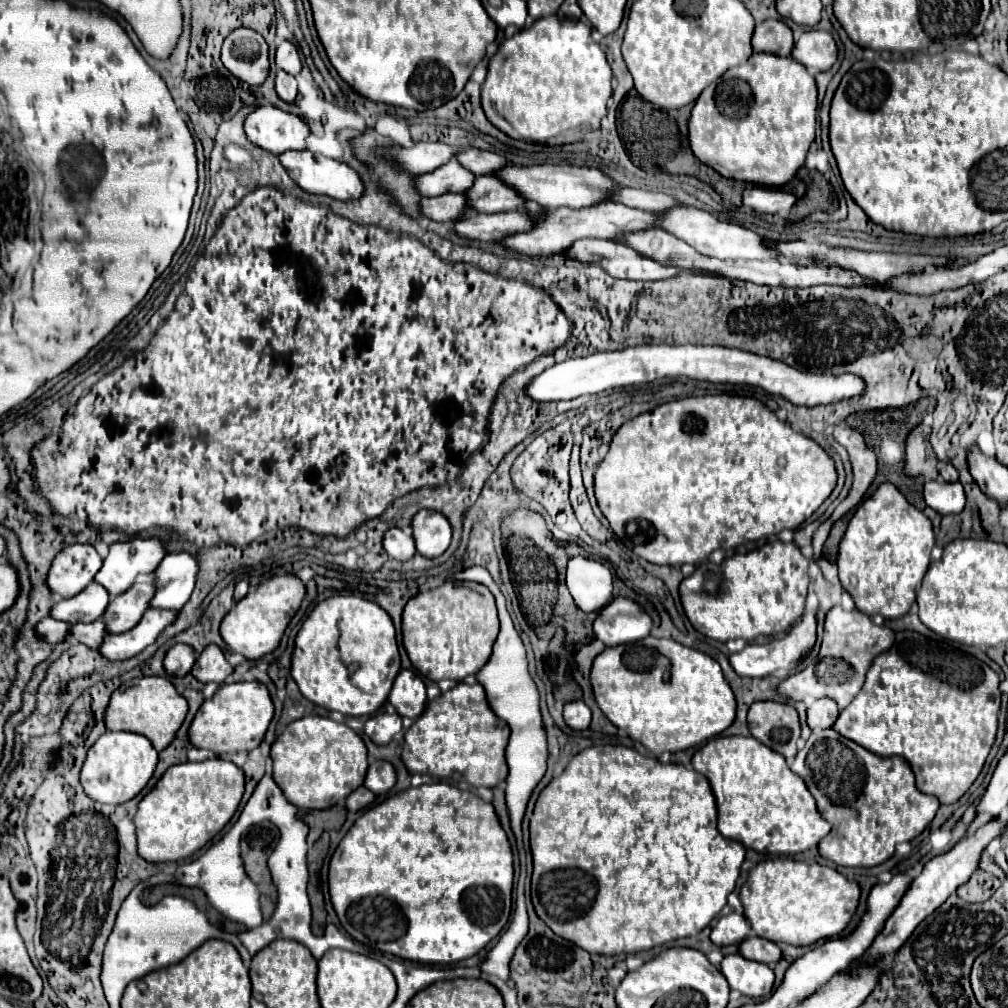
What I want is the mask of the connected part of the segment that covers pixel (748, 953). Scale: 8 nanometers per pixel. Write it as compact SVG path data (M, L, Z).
M750 936L740 944L740 954L744 958L756 960L756 962L766 962L768 966L774 966L780 958L782 958L782 950L778 944L758 938L758 936Z

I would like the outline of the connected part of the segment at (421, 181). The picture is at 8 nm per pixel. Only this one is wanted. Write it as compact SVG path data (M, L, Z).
M450 160L446 166L430 174L420 174L416 180L416 188L422 196L440 196L446 192L466 192L470 184L474 184L474 174L460 166L458 160Z

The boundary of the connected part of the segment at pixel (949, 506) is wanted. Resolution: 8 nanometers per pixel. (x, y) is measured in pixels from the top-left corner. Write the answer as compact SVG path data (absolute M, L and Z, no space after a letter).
M926 480L924 484L924 500L938 514L960 514L966 504L966 494L960 482L940 482Z

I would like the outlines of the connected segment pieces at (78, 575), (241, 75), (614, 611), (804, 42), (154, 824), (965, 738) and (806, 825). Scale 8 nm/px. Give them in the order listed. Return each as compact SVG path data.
M72 544L52 560L48 584L54 600L80 594L102 568L102 556L92 544Z
M236 28L224 40L222 62L238 80L250 86L260 86L270 72L268 44L250 28Z
M616 596L608 602L594 620L594 634L604 646L618 646L626 642L638 642L646 638L652 630L652 618L644 608L630 600Z
M806 30L794 44L792 58L808 68L810 74L826 72L838 60L838 46L830 32Z
M210 758L204 762L184 762L170 766L158 784L144 796L134 816L138 834L138 854L148 862L176 862L190 858L200 848L204 848L236 814L238 804L244 794L244 772L228 760Z
M912 630L896 632L894 646L874 658L862 690L840 712L834 730L878 756L898 754L906 758L916 774L918 790L936 796L940 804L952 804L974 784L996 740L1000 710L998 682L998 674L988 664L962 650L936 644L936 640Z
M730 736L730 738L714 738L704 748L700 748L692 766L696 772L710 780L716 806L718 806L718 830L724 838L742 842L746 848L752 848L766 856L794 856L810 848L818 848L818 842L830 832L830 822L818 814L818 806L814 796L806 790L806 784L798 774L794 774L782 754L776 754L768 746L762 746L756 738Z

